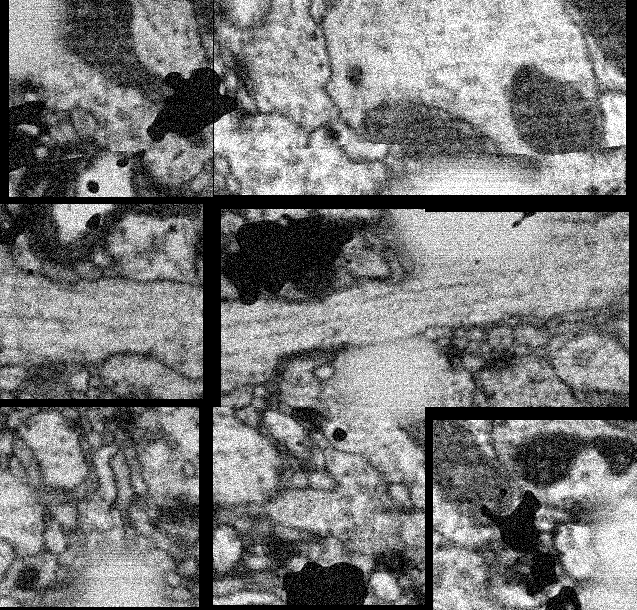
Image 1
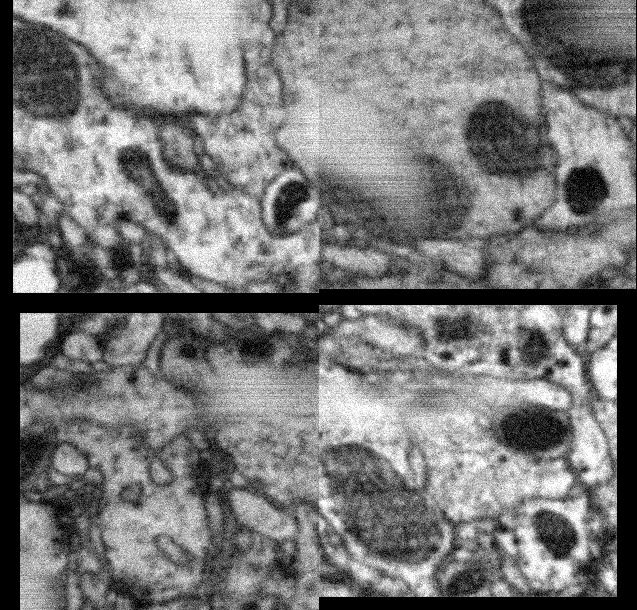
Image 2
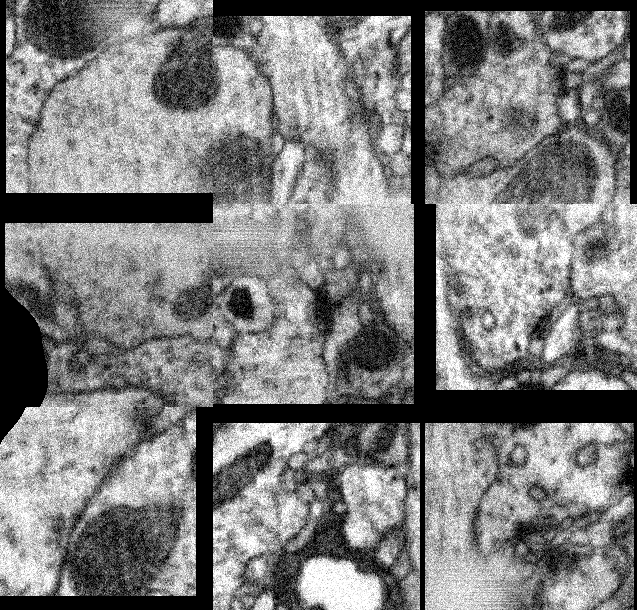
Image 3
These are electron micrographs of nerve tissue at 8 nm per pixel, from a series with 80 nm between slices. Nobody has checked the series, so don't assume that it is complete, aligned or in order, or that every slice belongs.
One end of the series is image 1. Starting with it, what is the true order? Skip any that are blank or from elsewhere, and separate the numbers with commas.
1, 3, 2

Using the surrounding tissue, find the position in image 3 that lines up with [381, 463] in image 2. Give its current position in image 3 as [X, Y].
[498, 199]

